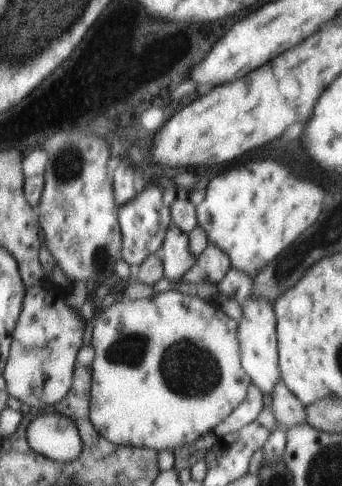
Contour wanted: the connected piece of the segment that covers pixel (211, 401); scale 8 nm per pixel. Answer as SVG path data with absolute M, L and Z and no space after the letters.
M167 290L163 293L157 292L147 298L117 301L103 310L96 320L90 343L95 349L95 356L91 366L90 421L93 428L114 445L147 447L157 452L160 450L173 452L183 444L189 444L209 431L213 432L213 428L219 422L223 422L245 400L247 386L249 386L251 380L243 370L240 361L240 344L237 338L238 323L225 312L221 312L219 308L215 308L212 303L207 304L207 301L197 295L189 295L177 292L177 290Z

